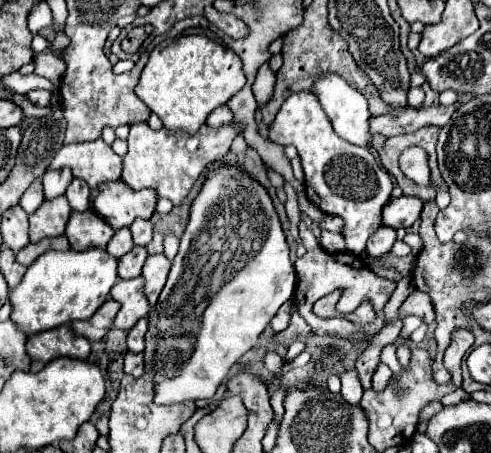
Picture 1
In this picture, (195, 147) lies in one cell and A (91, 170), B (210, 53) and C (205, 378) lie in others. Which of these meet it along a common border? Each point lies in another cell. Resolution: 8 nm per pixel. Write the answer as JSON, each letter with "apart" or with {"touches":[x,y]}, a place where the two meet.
{"A":{"touches":[121,168]},"B":{"touches":[182,131]},"C":{"touches":[210,166]}}

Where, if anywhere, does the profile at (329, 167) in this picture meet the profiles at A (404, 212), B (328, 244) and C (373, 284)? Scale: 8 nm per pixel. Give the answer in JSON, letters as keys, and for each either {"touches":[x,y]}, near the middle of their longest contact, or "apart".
{"A":{"touches":[382,211]},"B":{"touches":[344,240]},"C":{"touches":[353,253]}}

